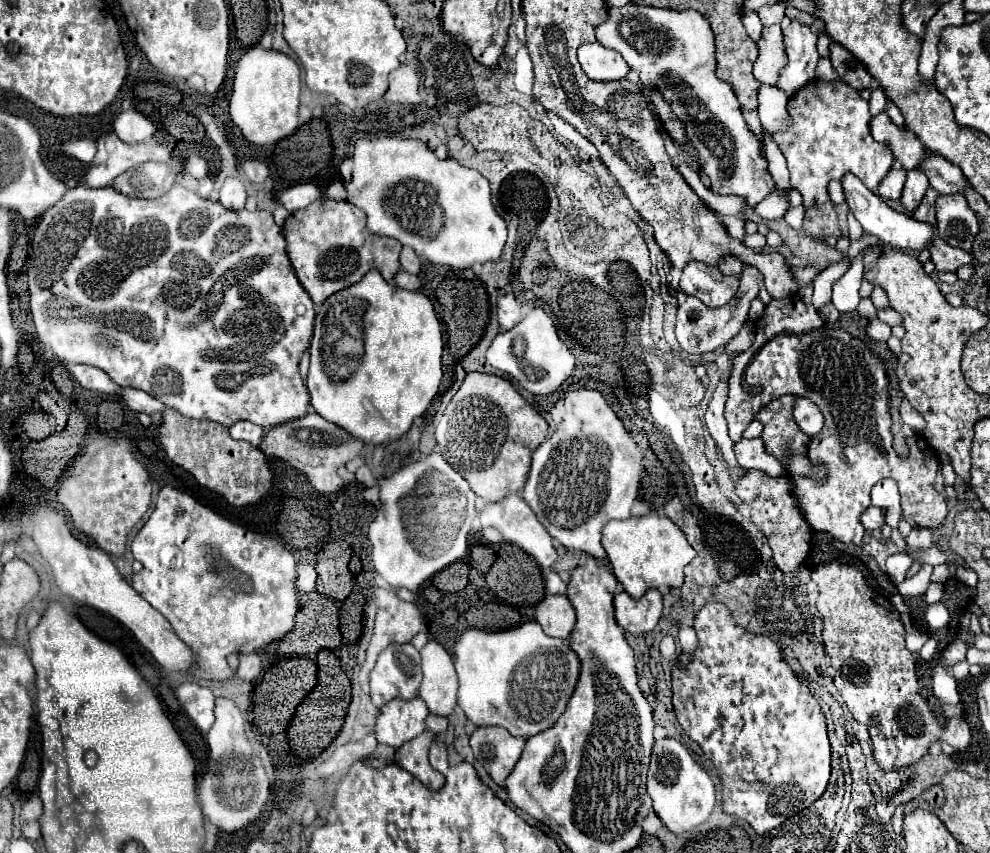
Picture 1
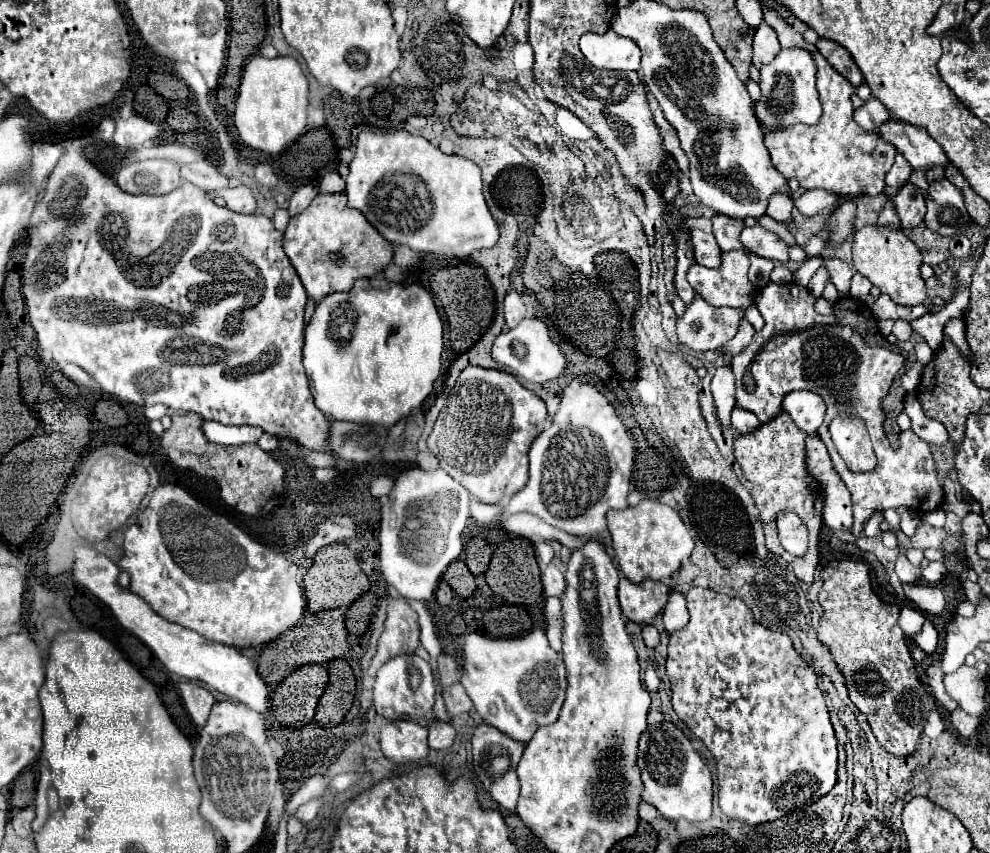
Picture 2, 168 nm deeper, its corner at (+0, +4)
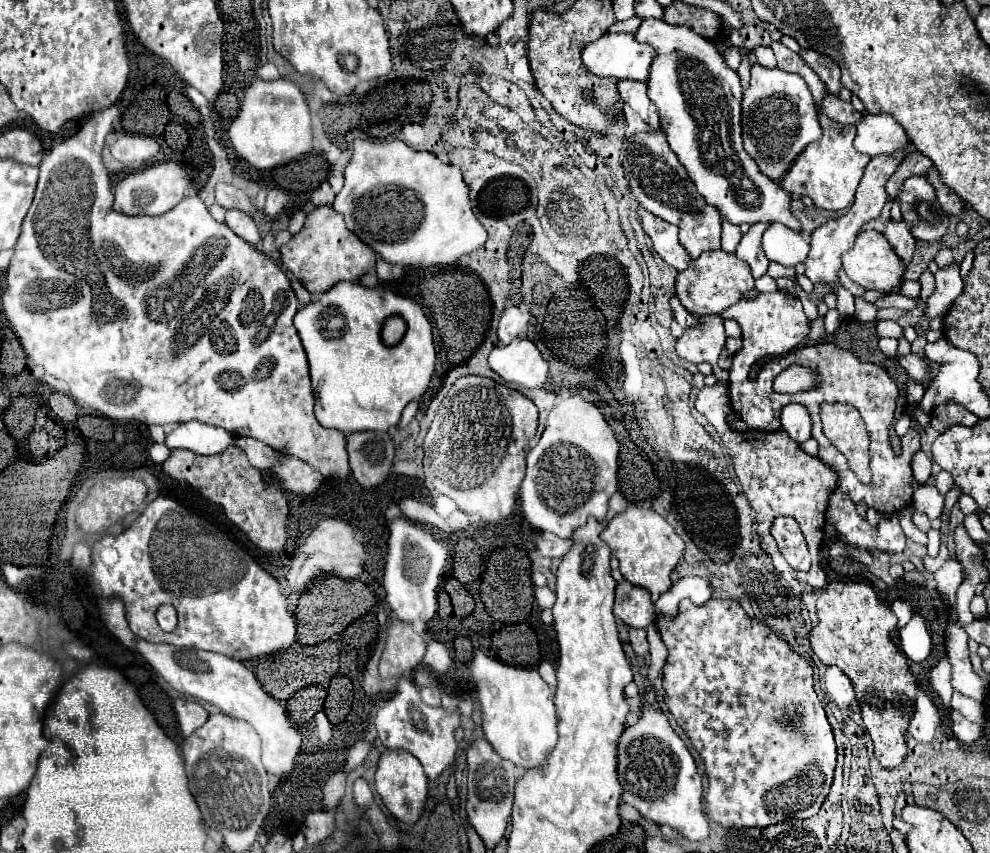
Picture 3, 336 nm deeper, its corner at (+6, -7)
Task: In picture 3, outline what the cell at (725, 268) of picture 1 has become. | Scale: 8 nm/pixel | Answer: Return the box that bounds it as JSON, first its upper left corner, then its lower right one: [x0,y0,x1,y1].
[638,208,692,272]

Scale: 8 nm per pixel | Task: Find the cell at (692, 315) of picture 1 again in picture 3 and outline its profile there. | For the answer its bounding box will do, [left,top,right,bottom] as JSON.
[676,316,726,368]

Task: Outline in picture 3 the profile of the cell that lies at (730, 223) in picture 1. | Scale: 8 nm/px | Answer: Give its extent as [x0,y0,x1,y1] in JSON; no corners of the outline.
[624,132,720,258]

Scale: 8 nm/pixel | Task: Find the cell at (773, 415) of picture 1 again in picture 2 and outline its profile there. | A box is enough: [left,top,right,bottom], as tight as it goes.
[734,413,824,581]

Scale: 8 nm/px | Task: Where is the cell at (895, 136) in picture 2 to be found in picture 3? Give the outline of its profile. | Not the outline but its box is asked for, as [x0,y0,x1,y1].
[854,114,912,158]

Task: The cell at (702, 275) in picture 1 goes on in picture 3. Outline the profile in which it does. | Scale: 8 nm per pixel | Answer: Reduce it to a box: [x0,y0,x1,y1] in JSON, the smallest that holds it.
[676,250,754,316]

